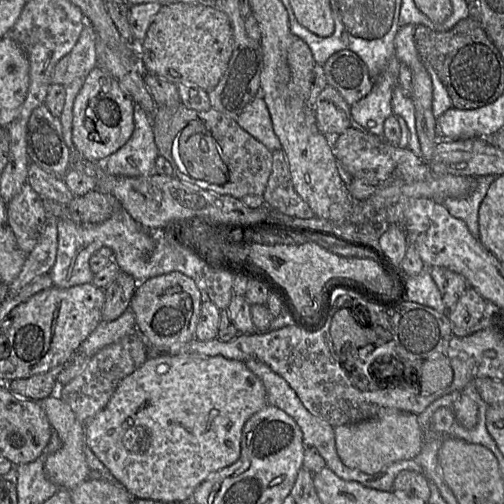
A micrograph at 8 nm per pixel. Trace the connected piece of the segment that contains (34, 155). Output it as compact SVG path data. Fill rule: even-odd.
M43 104L31 114L28 122L27 153L30 163L37 164L40 168L63 179L72 167L73 153L65 143L62 126L59 118L54 117Z

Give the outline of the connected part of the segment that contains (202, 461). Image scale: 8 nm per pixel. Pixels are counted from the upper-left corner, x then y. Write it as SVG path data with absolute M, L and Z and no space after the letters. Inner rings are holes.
M151 354L137 370L121 381L108 404L84 425L86 445L103 463L115 481L122 485L133 498L190 503L192 494L200 483L211 474L238 460L241 434L246 421L267 405L269 404L262 381L247 368L245 362L222 356Z

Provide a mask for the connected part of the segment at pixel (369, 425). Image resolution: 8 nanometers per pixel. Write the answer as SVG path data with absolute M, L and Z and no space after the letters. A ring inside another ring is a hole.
M388 411L354 424L334 427L335 446L342 463L366 474L376 474L388 465L414 459L421 451L423 437L416 414Z

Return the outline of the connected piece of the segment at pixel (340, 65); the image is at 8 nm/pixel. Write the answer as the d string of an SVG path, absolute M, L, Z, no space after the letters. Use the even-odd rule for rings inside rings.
M350 50L339 51L323 64L327 84L339 92L345 102L351 106L365 97L372 89L373 82L364 62Z

